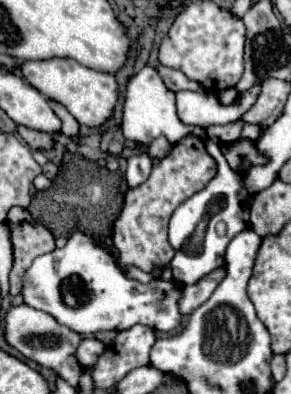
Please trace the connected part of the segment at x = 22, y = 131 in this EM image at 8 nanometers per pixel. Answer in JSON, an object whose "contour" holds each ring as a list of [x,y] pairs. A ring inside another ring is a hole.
{"contour":[[[16,126],[18,128],[18,134],[20,138],[30,146],[30,148],[42,148],[42,150],[48,150],[52,148],[52,136],[46,134],[46,132],[38,132],[38,130],[30,130],[26,126]]]}

